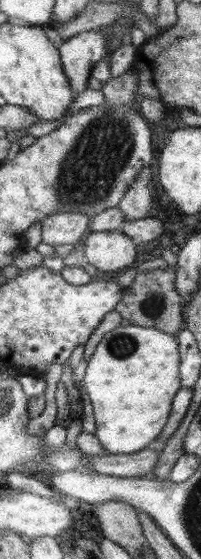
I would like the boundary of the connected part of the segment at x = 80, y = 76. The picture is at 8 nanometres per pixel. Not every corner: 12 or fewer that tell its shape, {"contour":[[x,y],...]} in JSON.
{"contour":[[105,28],[57,44],[75,93],[107,56]]}

